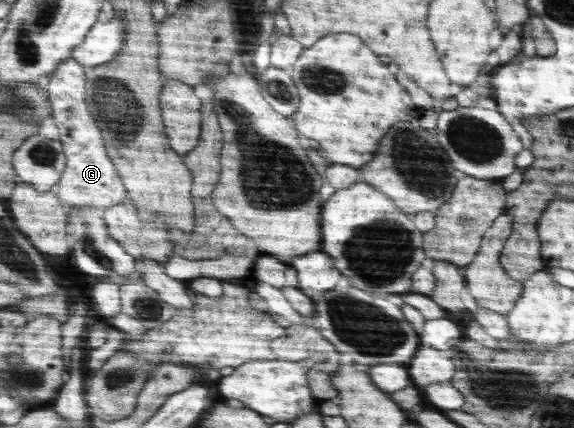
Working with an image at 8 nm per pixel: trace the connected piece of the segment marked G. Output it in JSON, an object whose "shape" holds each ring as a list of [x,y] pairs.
{"shape":[[[66,60],[66,64],[60,64],[53,75],[40,82],[48,92],[49,100],[53,105],[52,117],[58,127],[58,138],[63,144],[65,156],[68,158],[65,172],[61,175],[61,180],[56,184],[55,189],[58,191],[61,203],[71,213],[75,213],[76,206],[82,208],[86,206],[85,212],[79,213],[94,212],[88,210],[92,206],[98,208],[96,212],[100,212],[100,208],[112,207],[112,204],[118,204],[120,200],[126,198],[126,190],[120,182],[120,176],[104,148],[102,131],[92,118],[92,111],[86,98],[84,76],[84,68],[76,60]]]}

